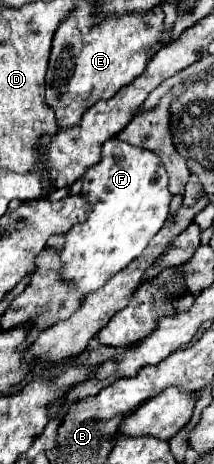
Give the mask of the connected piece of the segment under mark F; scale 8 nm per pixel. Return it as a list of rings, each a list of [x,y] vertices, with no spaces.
[[[116,137],[102,145],[102,159],[84,173],[82,181],[82,197],[92,199],[94,209],[84,223],[66,233],[60,261],[62,281],[74,283],[82,295],[90,295],[146,249],[168,217],[172,195],[160,157]]]

